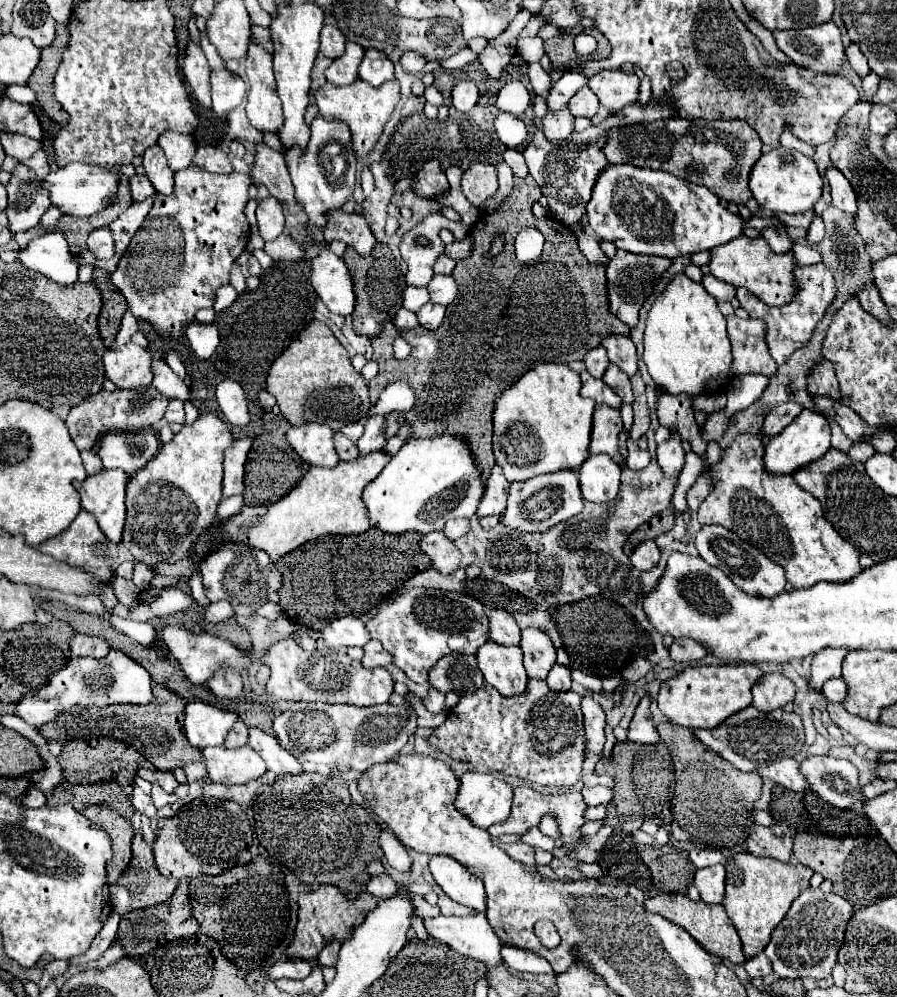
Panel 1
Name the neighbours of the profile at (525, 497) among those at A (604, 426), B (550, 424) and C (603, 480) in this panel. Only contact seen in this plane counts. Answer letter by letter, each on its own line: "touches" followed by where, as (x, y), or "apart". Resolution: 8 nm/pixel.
A: apart
B: touches (544, 473)
C: touches (579, 485)

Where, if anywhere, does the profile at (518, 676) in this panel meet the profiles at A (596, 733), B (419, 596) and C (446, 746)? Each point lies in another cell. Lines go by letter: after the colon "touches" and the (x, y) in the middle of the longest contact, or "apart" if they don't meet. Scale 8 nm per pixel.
A: apart
B: touches (481, 645)
C: touches (505, 695)

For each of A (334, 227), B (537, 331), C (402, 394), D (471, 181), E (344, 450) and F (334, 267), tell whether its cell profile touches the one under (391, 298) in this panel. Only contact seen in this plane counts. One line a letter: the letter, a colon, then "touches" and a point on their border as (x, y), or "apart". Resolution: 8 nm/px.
A: touches (359, 253)
B: touches (382, 329)
C: apart
D: apart
E: apart
F: touches (352, 283)

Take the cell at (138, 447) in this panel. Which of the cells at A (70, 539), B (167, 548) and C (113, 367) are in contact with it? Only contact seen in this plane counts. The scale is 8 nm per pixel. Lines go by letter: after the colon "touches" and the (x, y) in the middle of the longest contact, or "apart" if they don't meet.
A: apart
B: touches (147, 463)
C: apart

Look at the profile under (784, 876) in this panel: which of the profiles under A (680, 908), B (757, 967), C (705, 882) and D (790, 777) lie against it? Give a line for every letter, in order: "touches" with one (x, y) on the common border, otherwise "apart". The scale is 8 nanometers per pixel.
A: touches (736, 930)
B: touches (754, 955)
C: touches (724, 894)
D: apart

